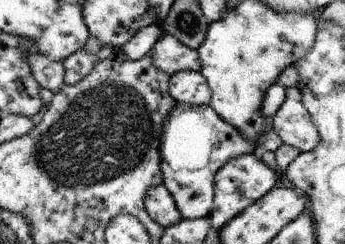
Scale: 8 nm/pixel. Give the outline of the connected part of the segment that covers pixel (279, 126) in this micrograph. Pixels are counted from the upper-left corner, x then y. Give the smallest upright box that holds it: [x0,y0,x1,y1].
[270,88,320,153]

